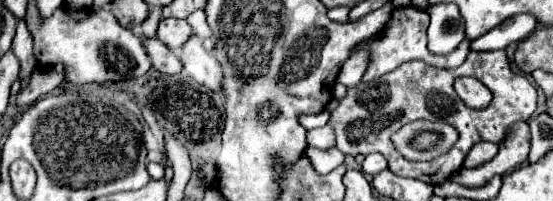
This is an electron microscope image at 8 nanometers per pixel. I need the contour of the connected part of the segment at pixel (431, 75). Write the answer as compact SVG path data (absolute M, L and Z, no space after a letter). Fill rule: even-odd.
M496 50L496 52L470 52L462 66L450 70L434 68L424 62L406 62L378 80L360 82L358 86L350 88L348 94L340 100L340 106L330 116L330 124L334 126L336 132L336 146L344 154L368 156L370 152L380 152L388 160L388 168L396 176L418 178L426 184L442 184L450 178L450 158L454 160L454 172L458 172L462 168L468 150L474 144L482 140L500 144L506 136L506 130L514 122L530 120L534 110L536 110L536 88L528 82L526 76L512 72L504 50ZM460 76L478 78L482 84L490 88L494 98L488 108L472 110L458 98L452 84ZM414 120L446 122L454 126L462 134L462 140L458 140L452 147L453 152L450 154L453 155L443 154L430 162L410 162L404 156L400 156L392 144L392 134L404 124Z

